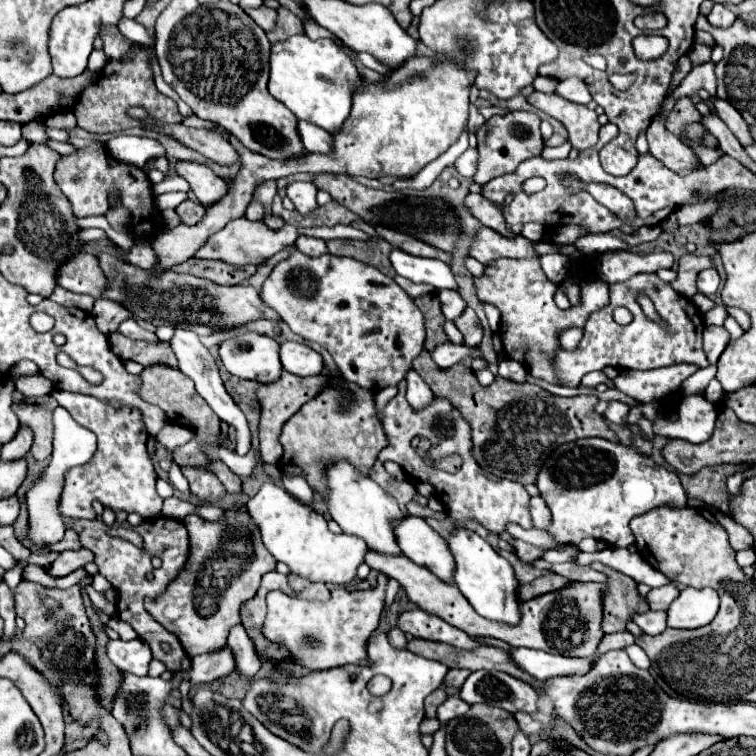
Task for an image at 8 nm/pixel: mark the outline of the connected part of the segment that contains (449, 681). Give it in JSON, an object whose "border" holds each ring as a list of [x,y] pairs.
{"border":[[[450,670],[446,674],[446,694],[458,694],[458,686],[470,676],[470,670]]]}

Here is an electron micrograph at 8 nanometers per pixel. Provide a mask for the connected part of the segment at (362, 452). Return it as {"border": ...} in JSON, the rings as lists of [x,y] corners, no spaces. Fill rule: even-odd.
{"border":[[[328,370],[328,374],[332,378],[328,380],[320,396],[314,396],[310,402],[306,402],[300,412],[296,412],[296,416],[292,416],[284,424],[280,434],[284,456],[278,468],[306,478],[310,488],[320,494],[324,492],[324,466],[330,460],[352,460],[352,464],[356,464],[360,472],[368,474],[378,452],[384,448],[384,444],[388,444],[384,426],[376,416],[374,392],[348,382],[336,370]]]}

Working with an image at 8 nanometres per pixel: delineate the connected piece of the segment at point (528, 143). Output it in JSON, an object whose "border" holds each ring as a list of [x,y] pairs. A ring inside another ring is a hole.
{"border":[[[510,112],[506,116],[492,116],[492,130],[500,128],[500,140],[492,140],[490,136],[478,138],[478,170],[474,174],[476,184],[486,184],[488,180],[510,174],[518,168],[526,158],[538,156],[542,152],[542,136],[540,136],[540,118],[530,112]]]}

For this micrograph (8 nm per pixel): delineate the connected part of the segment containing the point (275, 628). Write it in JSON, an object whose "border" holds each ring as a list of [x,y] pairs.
{"border":[[[379,573],[377,585],[364,592],[360,590],[348,592],[346,588],[332,588],[330,600],[326,602],[310,602],[274,590],[266,598],[268,616],[260,632],[268,642],[286,648],[292,660],[296,660],[298,666],[308,670],[328,670],[346,664],[368,666],[370,662],[366,644],[370,634],[378,628],[380,622],[387,580],[385,574]]]}

